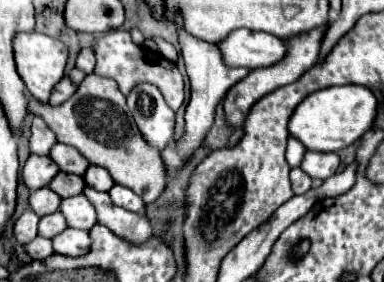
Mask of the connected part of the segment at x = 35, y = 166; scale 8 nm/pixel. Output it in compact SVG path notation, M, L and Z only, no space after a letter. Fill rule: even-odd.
M31 154L27 164L23 166L23 180L29 190L39 190L47 186L59 174L59 166L49 156L35 156Z

